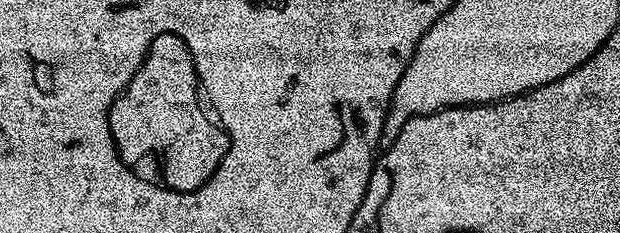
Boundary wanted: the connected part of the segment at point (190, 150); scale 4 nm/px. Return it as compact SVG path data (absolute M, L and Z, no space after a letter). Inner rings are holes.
M175 35L175 41L165 41L165 45L159 45L152 38L151 49L139 74L116 97L107 118L119 159L141 181L159 179L160 185L165 181L168 186L171 179L175 179L175 169L179 169L179 179L210 179L214 172L211 167L217 170L223 164L219 155L226 157L223 135L219 135L215 127L207 127L203 115L195 111L195 79L191 79L191 59L187 59L187 51L183 51L184 43L180 35ZM163 67L171 67L171 91L155 91L155 87L147 87L147 83L167 83L167 79L163 79Z

